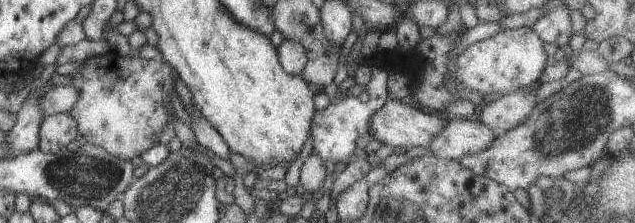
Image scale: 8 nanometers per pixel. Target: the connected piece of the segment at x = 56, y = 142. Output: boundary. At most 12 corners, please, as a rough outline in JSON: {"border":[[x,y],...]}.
{"border":[[68,113],[40,124],[39,149],[58,154],[79,135]]}

